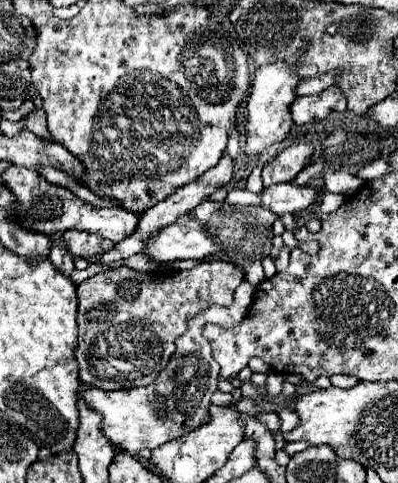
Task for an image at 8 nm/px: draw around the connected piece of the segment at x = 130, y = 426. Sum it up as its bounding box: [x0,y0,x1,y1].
[83,279,255,455]

